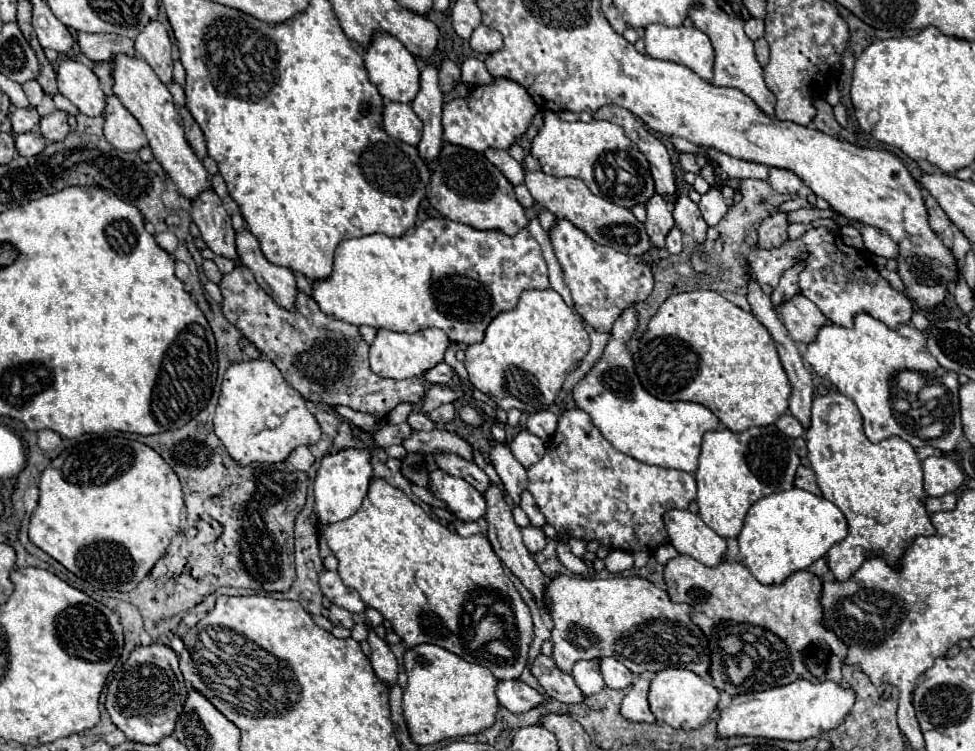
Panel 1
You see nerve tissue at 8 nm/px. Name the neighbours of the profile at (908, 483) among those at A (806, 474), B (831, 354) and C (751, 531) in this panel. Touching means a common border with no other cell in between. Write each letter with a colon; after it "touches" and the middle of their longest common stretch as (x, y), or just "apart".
A: touches (816, 480)
B: touches (863, 426)
C: touches (844, 518)

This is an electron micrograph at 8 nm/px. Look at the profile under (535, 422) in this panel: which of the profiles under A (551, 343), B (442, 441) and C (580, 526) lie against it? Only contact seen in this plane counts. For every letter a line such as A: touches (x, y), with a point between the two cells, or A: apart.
A: touches (537, 412)
B: apart
C: touches (554, 431)

